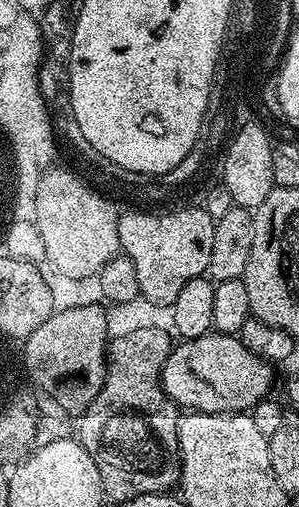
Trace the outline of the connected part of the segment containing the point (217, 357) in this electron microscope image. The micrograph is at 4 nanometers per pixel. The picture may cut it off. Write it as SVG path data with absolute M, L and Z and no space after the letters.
M211 331L194 341L182 341L170 350L168 359L162 368L162 386L174 404L186 411L196 413L241 413L254 408L257 401L267 400L270 388L274 385L275 366L269 361L252 355L248 347L229 333Z

